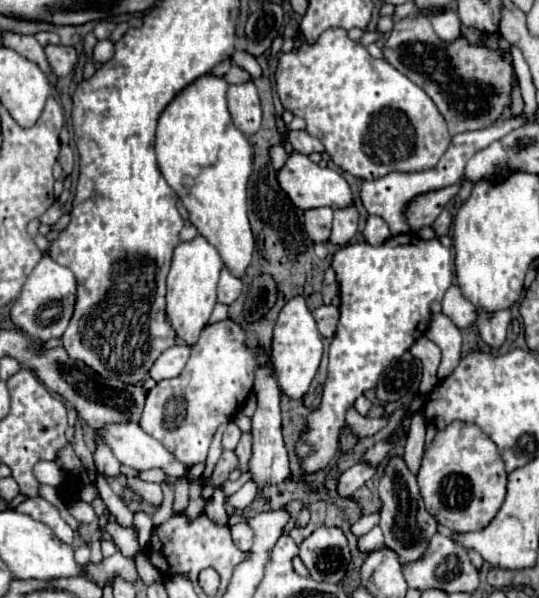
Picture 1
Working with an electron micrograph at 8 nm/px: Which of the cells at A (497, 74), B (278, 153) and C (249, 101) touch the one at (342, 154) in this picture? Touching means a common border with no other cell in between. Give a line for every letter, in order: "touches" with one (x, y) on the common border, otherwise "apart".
A: touches (421, 89)
B: apart
C: apart

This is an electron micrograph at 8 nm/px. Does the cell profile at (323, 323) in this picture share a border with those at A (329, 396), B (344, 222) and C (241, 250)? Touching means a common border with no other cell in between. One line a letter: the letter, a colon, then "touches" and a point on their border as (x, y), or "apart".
A: touches (337, 324)
B: apart
C: apart

